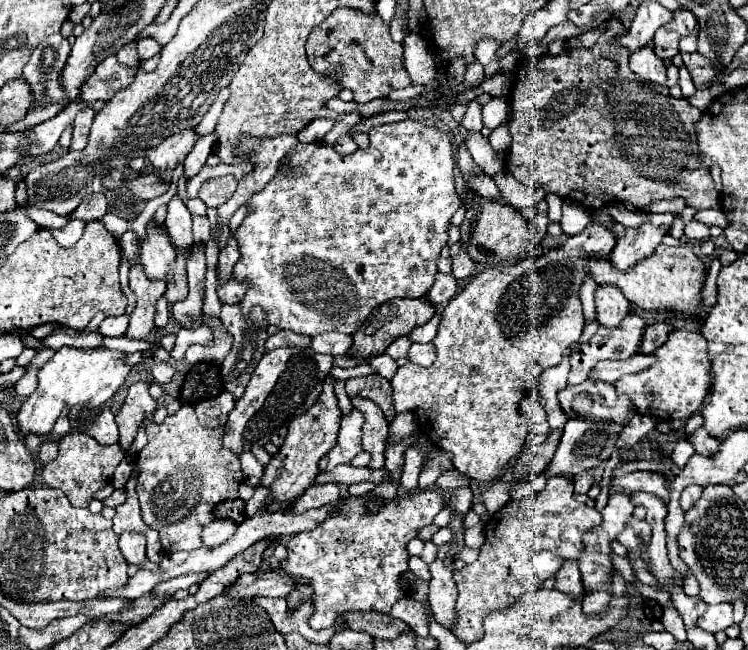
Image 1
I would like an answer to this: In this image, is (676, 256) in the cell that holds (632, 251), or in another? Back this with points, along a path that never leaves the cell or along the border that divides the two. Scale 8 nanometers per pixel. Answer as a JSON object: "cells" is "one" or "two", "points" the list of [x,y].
{"cells":"two","points":[[609,255],[612,267],[624,272],[634,268],[641,260],[652,256],[653,252],[656,251],[656,247],[659,247],[661,244]]}

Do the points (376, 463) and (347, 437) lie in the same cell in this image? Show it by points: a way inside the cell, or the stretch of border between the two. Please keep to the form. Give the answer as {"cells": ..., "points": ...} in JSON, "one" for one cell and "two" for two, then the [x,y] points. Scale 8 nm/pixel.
{"cells":"two","points":[[354,408],[360,410],[360,413],[362,413],[362,415],[364,416],[364,424],[362,425],[363,450]]}

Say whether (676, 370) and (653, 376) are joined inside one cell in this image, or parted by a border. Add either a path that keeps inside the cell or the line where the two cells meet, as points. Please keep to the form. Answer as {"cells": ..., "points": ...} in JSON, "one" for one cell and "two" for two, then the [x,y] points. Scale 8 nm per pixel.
{"cells":"one","points":[[664,378]]}

